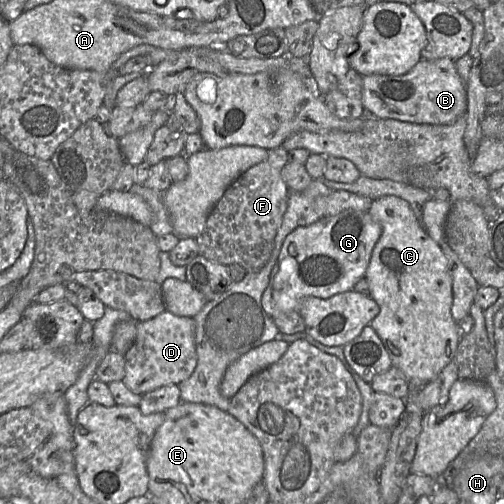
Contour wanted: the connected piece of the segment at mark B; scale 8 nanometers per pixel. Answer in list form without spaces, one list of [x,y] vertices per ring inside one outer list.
[[[422,58],[411,71],[403,75],[363,76],[362,103],[366,112],[380,119],[450,125],[466,114],[467,85],[458,74],[455,61],[449,58]]]

